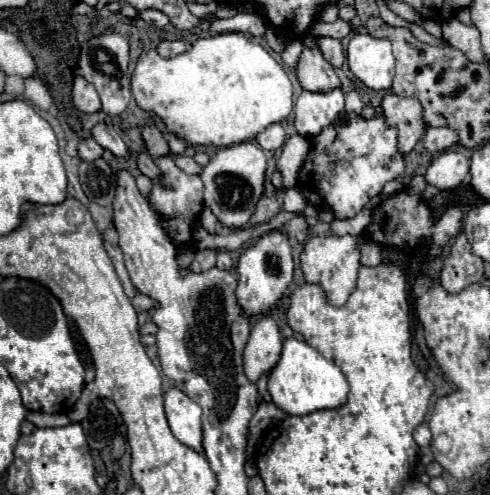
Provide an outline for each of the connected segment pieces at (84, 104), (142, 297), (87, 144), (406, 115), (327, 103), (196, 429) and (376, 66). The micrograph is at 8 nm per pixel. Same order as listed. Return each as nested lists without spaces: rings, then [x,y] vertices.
[[[76,76],[72,86],[72,102],[80,112],[94,114],[100,110],[100,98],[92,84],[88,84],[82,76]]]
[[[136,292],[136,296],[132,298],[132,304],[134,304],[134,308],[136,308],[138,312],[150,312],[152,308],[158,306],[156,300],[152,300],[150,296],[146,296],[146,294],[142,294],[142,292]]]
[[[84,138],[80,144],[78,144],[78,156],[86,162],[92,162],[96,158],[102,156],[102,146],[94,140],[94,138]]]
[[[386,94],[382,98],[382,112],[388,126],[398,130],[398,148],[408,154],[414,144],[424,136],[422,106],[416,98],[400,98],[396,94]]]
[[[332,90],[330,94],[302,92],[294,106],[294,126],[296,132],[308,140],[318,136],[326,126],[340,120],[344,112],[342,90]]]
[[[176,386],[164,394],[164,408],[172,434],[182,444],[202,454],[202,408]]]
[[[354,34],[348,44],[348,66],[352,74],[370,90],[388,90],[394,80],[394,56],[388,40],[378,40],[370,34]]]

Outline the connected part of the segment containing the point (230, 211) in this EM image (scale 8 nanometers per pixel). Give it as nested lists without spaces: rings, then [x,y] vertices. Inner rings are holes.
[[[242,142],[228,148],[220,148],[214,158],[204,166],[200,178],[206,186],[204,204],[212,210],[222,226],[242,228],[250,222],[256,202],[264,192],[264,172],[266,172],[266,156],[264,150],[254,142]]]

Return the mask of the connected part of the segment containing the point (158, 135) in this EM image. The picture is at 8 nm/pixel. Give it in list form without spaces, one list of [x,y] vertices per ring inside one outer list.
[[[148,124],[142,128],[142,138],[144,138],[144,144],[146,144],[146,150],[152,158],[158,158],[158,156],[166,156],[170,154],[170,148],[168,148],[168,142],[164,140],[162,132],[154,126],[154,124]]]

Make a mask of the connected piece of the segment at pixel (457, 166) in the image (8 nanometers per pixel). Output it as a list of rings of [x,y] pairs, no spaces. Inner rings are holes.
[[[446,150],[430,162],[426,170],[426,182],[440,190],[452,190],[468,180],[468,174],[470,160],[458,150]]]

